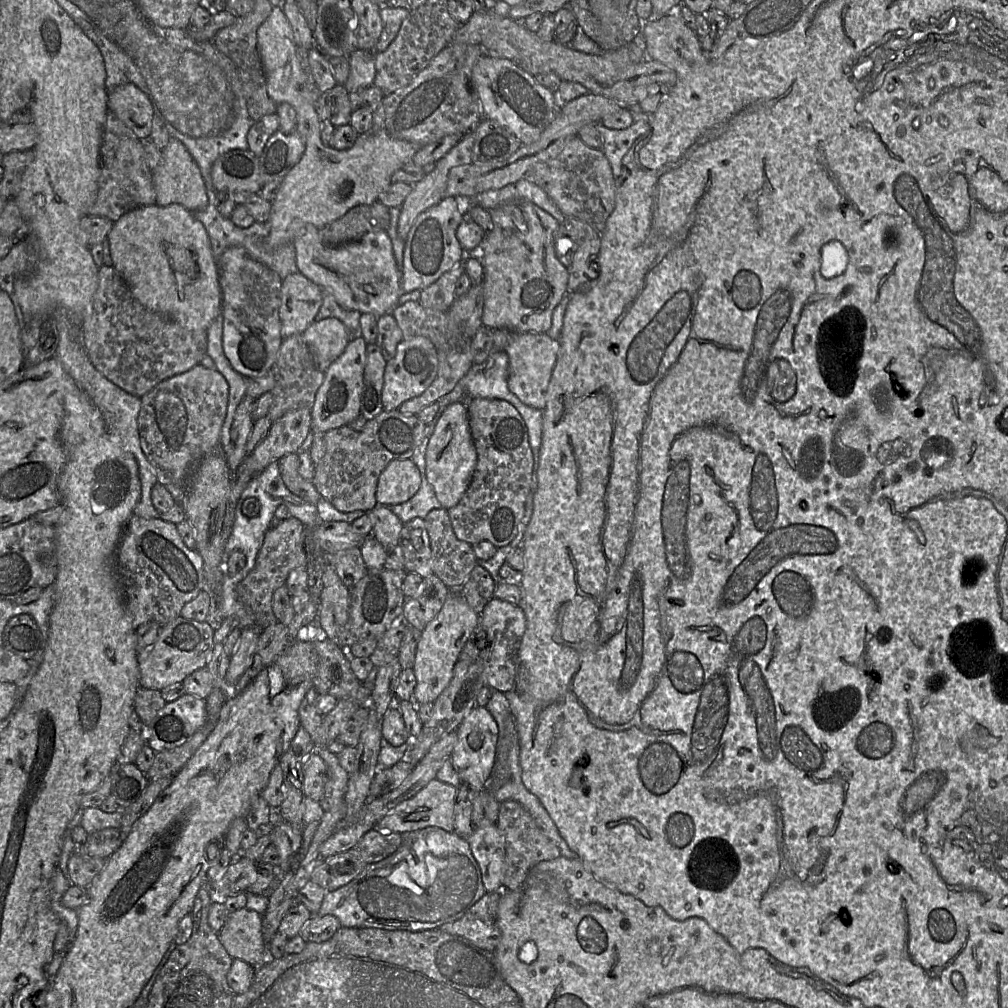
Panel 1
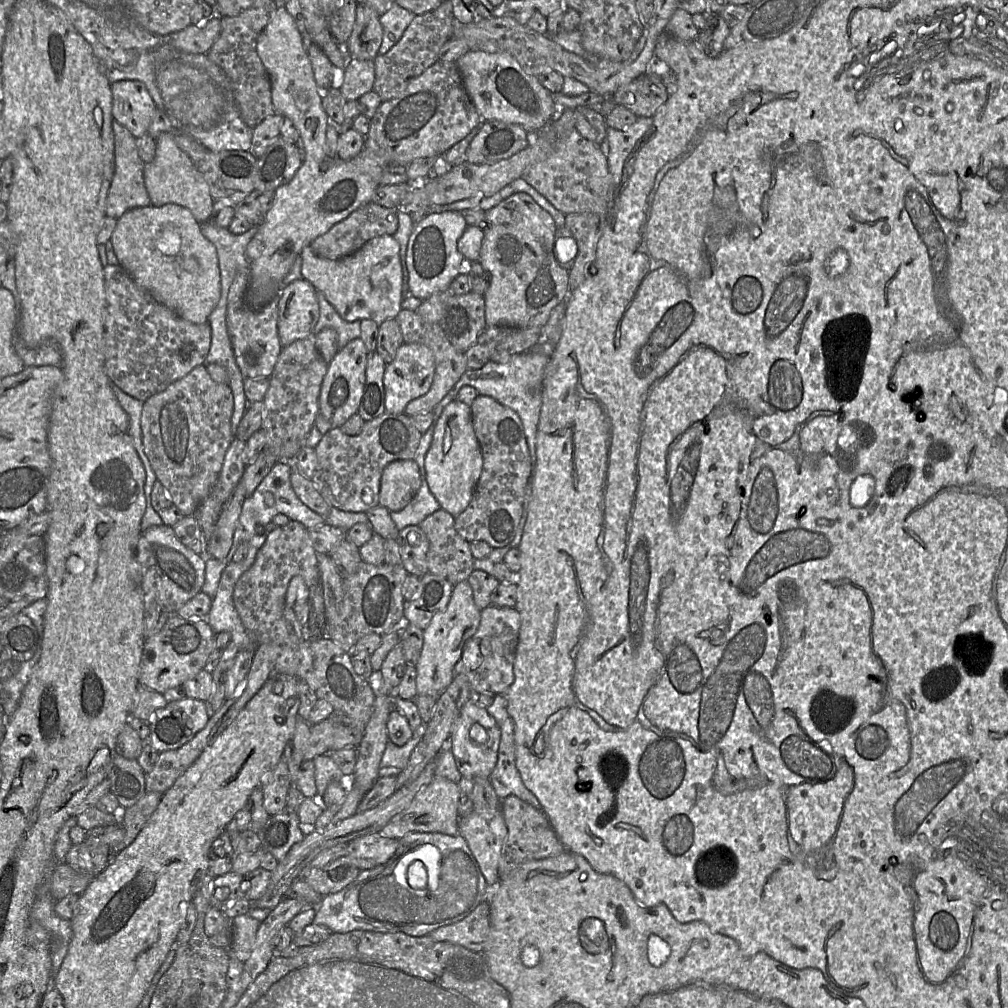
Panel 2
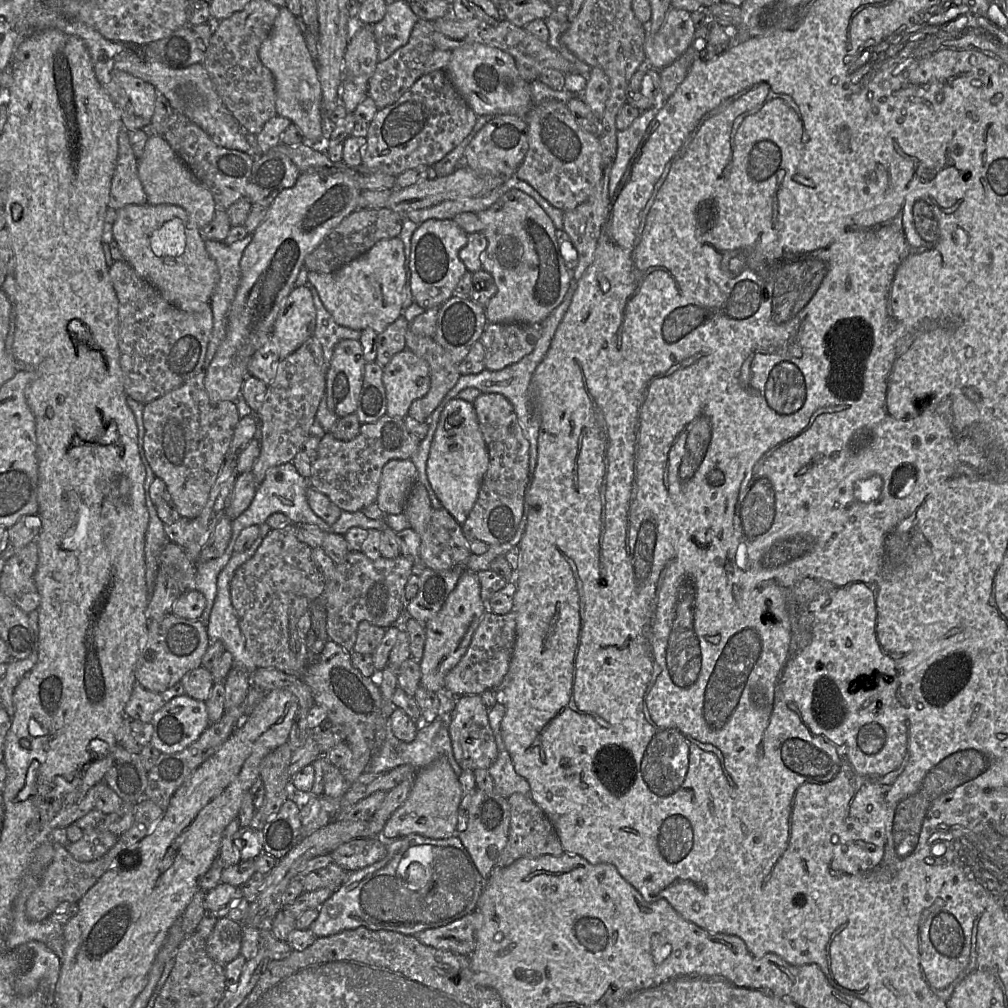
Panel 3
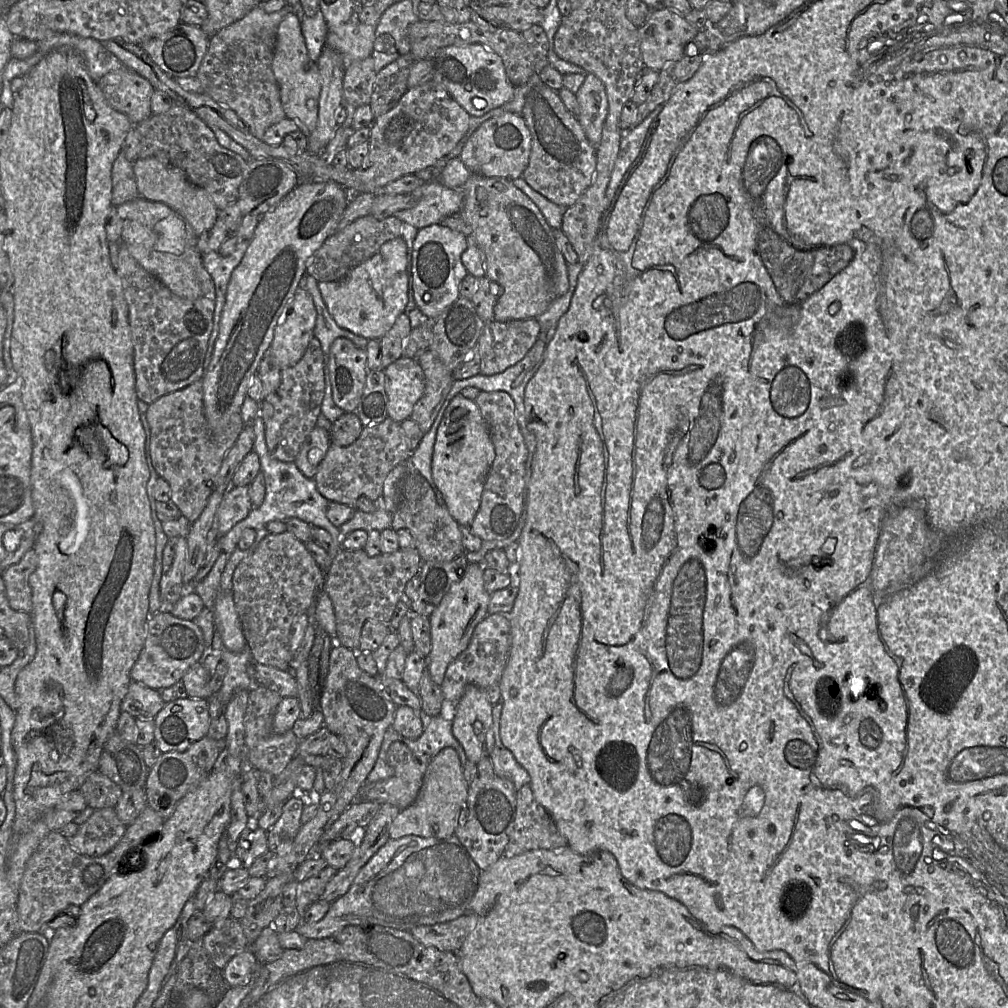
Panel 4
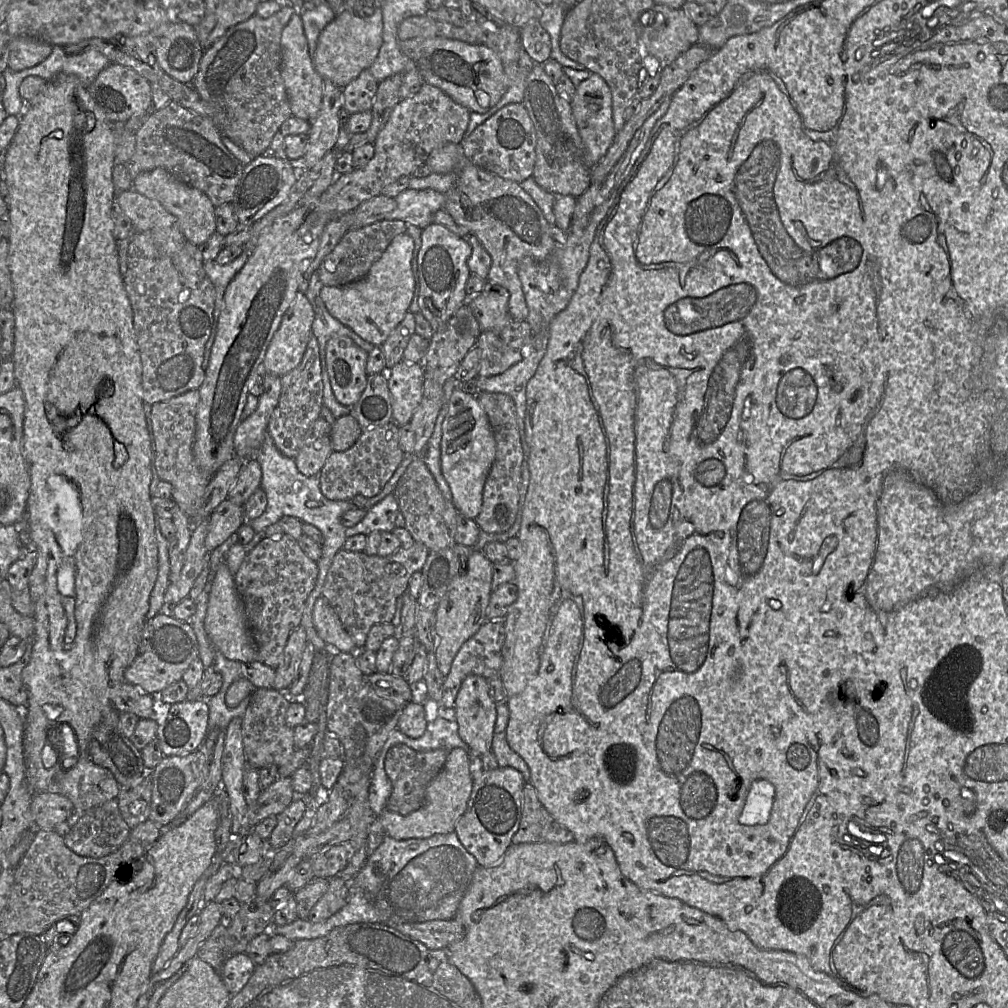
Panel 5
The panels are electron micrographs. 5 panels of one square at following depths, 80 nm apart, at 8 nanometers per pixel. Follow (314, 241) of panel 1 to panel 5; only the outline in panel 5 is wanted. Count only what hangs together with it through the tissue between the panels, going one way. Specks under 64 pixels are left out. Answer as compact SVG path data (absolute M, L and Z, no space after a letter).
M406 232L396 236L362 279L344 286L326 286L320 291L328 312L367 342L381 346L403 320L414 296L411 260L414 240Z

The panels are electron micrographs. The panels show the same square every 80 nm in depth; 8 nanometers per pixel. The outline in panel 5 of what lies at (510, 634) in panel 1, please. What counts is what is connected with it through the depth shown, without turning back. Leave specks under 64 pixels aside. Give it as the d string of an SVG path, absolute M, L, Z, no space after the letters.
M487 620L477 632L463 643L454 657L451 668L442 684L440 704L452 708L463 680L469 675L479 675L488 679L500 674L502 666L502 646L505 641L505 628L502 621Z

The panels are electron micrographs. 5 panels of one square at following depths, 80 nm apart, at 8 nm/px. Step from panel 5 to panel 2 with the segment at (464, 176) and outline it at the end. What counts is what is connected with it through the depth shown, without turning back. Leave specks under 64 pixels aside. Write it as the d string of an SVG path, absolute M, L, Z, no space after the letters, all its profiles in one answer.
M524 192L514 193L493 208L485 211L487 225L480 250L479 262L490 274L490 284L484 293L487 326L507 325L519 328L543 327L552 309L566 301L569 292L569 273L558 260L554 249L556 228L551 215Z

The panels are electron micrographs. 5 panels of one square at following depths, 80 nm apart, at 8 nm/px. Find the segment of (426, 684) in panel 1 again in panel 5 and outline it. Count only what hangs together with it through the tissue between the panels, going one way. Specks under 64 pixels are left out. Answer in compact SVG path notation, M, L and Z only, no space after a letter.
M472 552L467 560L463 573L455 577L449 584L447 591L435 608L435 649L437 666L445 677L452 661L461 646L483 625L486 618L486 608L492 592L493 564L483 552Z

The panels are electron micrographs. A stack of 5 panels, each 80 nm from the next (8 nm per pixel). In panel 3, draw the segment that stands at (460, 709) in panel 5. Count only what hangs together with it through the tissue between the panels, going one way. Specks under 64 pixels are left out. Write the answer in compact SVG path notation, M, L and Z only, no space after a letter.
M464 695L456 699L449 721L449 735L457 763L463 770L489 769L498 757L498 748L488 719L488 708L480 695Z

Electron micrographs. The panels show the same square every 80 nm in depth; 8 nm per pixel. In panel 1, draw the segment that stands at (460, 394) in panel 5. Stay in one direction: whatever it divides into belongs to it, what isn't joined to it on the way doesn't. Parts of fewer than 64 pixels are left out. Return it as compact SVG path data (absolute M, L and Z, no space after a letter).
M455 402L445 408L428 442L425 460L427 480L442 508L454 507L468 489L477 464L477 451L469 427L467 405Z

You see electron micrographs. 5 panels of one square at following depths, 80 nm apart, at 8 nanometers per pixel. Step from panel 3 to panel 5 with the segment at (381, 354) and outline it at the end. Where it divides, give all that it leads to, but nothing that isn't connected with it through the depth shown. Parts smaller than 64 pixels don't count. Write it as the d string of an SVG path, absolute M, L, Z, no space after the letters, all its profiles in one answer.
M407 312L403 320L390 333L383 342L381 348L384 353L385 366L387 369L402 361L403 352L410 337L415 333L415 316Z

